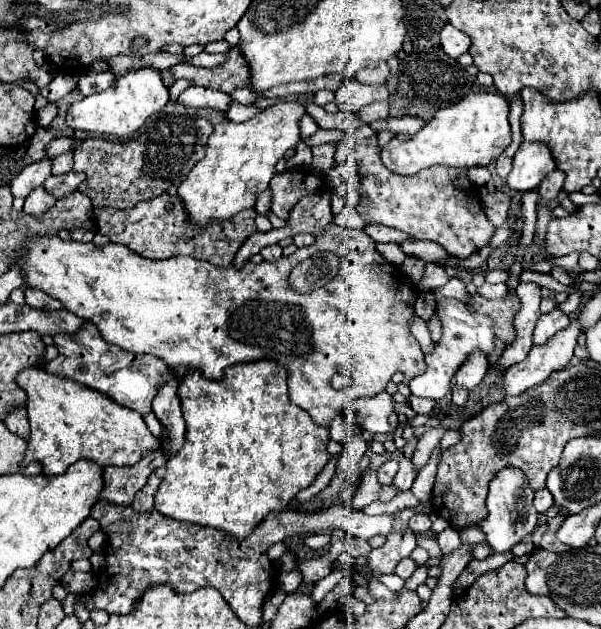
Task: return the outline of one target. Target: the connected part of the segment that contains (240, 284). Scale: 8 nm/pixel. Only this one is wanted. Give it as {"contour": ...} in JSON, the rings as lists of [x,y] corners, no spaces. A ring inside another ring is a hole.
{"contour":[[[332,222],[323,235],[316,238],[315,243],[298,248],[292,256],[282,256],[280,260],[274,260],[274,262],[262,262],[262,264],[254,264],[254,262],[246,262],[242,270],[238,270],[234,264],[222,268],[222,266],[212,266],[210,262],[202,262],[202,260],[196,260],[192,256],[176,256],[176,258],[168,258],[168,260],[148,260],[136,252],[132,252],[130,248],[122,246],[122,244],[106,244],[106,246],[96,246],[94,242],[76,242],[76,240],[60,240],[60,236],[56,238],[34,238],[34,242],[30,242],[30,246],[26,246],[22,258],[16,262],[20,266],[20,272],[24,276],[24,284],[28,288],[38,288],[42,292],[46,292],[48,296],[56,298],[62,302],[62,306],[66,310],[70,310],[72,314],[84,318],[84,320],[90,320],[98,332],[102,334],[102,338],[110,344],[116,344],[128,352],[134,352],[134,354],[152,354],[156,358],[160,358],[162,362],[166,362],[168,366],[190,366],[190,370],[200,370],[206,378],[212,378],[212,380],[220,380],[224,376],[224,370],[232,364],[240,364],[240,362],[252,362],[252,360],[276,360],[280,366],[284,366],[288,370],[288,390],[290,390],[290,402],[304,408],[312,420],[316,424],[322,424],[322,426],[328,426],[330,420],[336,416],[336,414],[342,414],[346,404],[354,398],[370,398],[370,396],[376,396],[380,392],[384,392],[386,384],[390,382],[390,378],[396,374],[396,372],[402,372],[406,378],[416,378],[420,374],[424,374],[426,370],[426,362],[424,362],[424,354],[420,350],[420,344],[418,340],[412,336],[410,332],[410,320],[416,316],[414,312],[414,304],[418,300],[418,290],[414,288],[412,280],[402,280],[402,278],[408,278],[408,274],[404,274],[398,266],[390,264],[388,260],[384,260],[376,248],[374,248],[374,240],[364,232],[364,230],[352,230],[352,228],[342,228],[338,226],[336,222]],[[318,251],[329,251],[340,254],[340,270],[338,274],[324,286],[324,288],[318,288],[310,294],[296,294],[288,288],[288,274],[290,274],[290,268],[296,266],[296,262],[302,262],[300,258],[308,260],[312,255]],[[334,374],[344,374],[348,380],[350,380],[350,386],[346,390],[334,390],[330,386],[330,378]]]}

